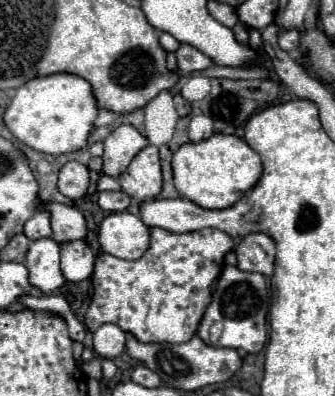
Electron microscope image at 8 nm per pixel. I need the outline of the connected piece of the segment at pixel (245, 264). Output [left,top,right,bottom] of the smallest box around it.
[235,234,275,276]

